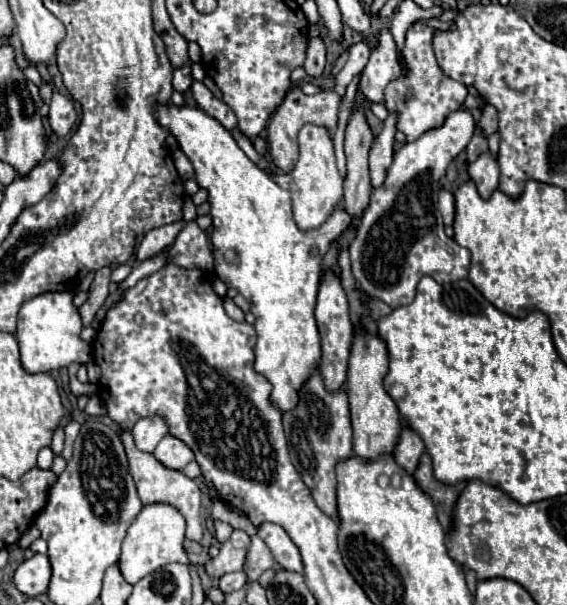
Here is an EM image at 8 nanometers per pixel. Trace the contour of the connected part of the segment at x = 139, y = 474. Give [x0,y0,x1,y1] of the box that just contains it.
[121,429,203,541]

